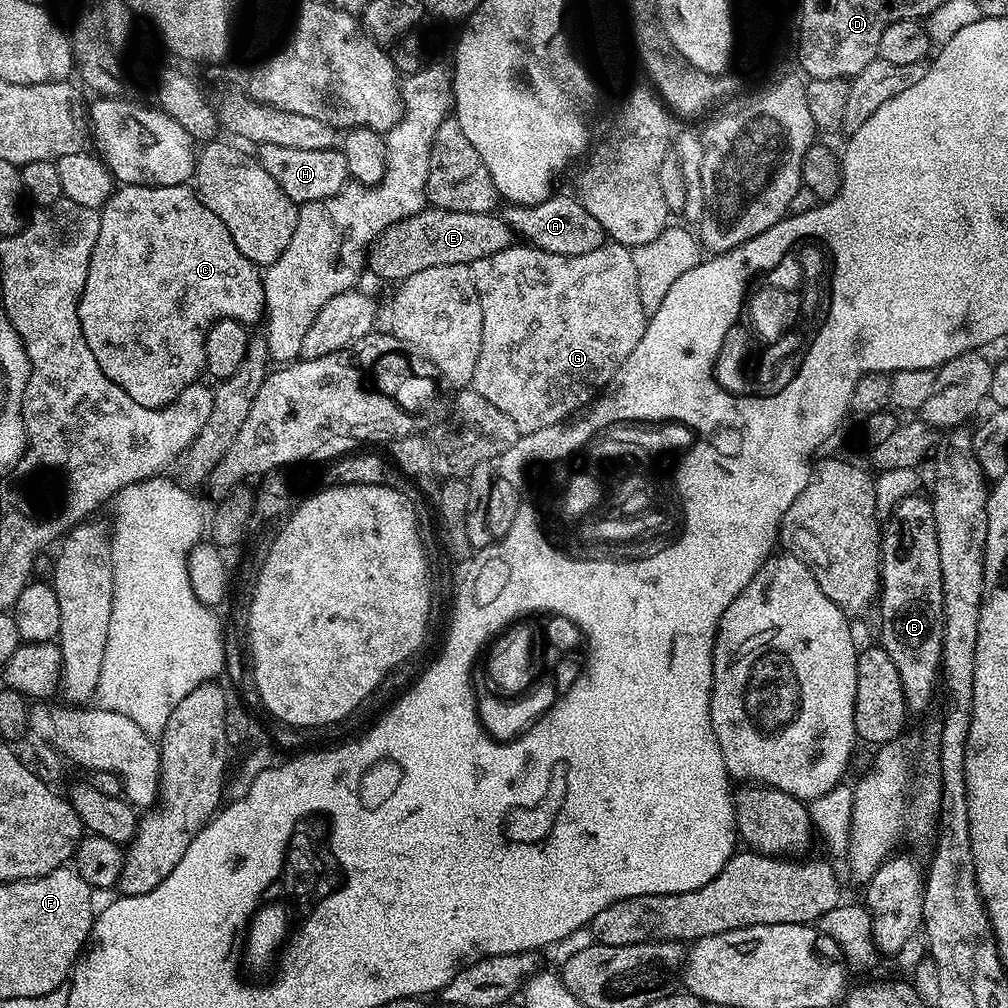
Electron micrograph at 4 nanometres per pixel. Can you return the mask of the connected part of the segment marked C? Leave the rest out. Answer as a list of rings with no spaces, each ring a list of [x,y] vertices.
[[[120,184],[113,191],[111,198],[99,209],[100,225],[98,226],[98,242],[94,242],[94,254],[90,254],[90,270],[86,274],[86,286],[78,302],[78,318],[82,326],[82,334],[86,338],[86,346],[90,346],[90,354],[98,358],[98,366],[110,382],[122,386],[138,406],[147,408],[165,408],[173,404],[186,390],[186,386],[197,383],[205,371],[206,346],[204,337],[212,329],[217,320],[238,320],[245,326],[252,326],[255,320],[263,321],[266,316],[264,306],[264,277],[261,269],[252,264],[251,260],[244,257],[234,244],[229,230],[217,214],[208,210],[200,201],[195,187],[188,184],[178,186],[142,186],[141,184]]]

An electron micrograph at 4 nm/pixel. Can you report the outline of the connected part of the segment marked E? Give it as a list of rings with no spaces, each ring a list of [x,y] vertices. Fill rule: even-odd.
[[[426,206],[418,214],[392,224],[380,235],[366,253],[366,266],[380,278],[403,282],[418,270],[438,265],[472,265],[479,258],[492,257],[513,247],[516,235],[495,213],[464,213]]]

